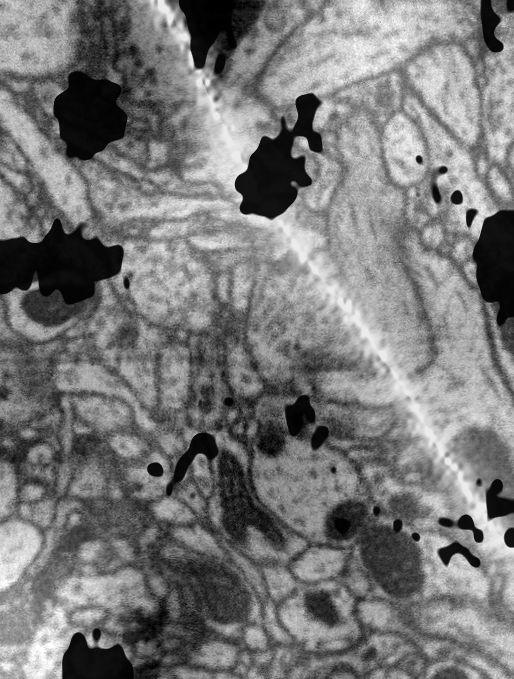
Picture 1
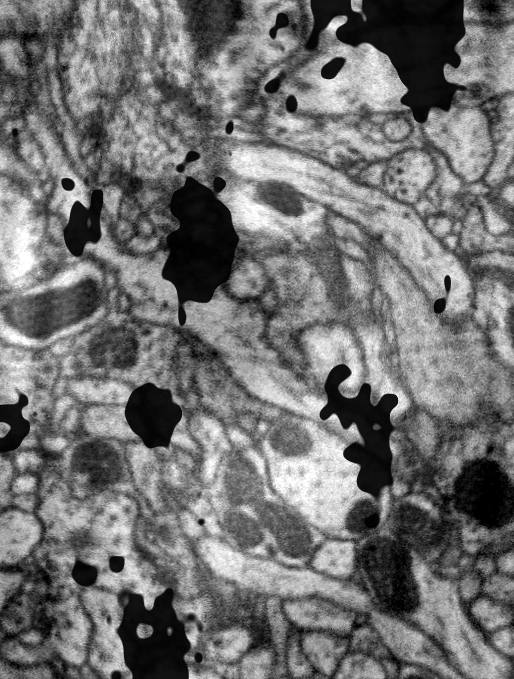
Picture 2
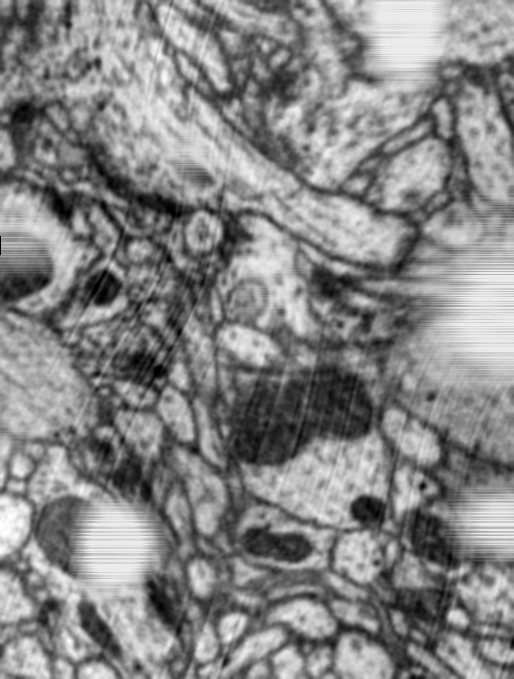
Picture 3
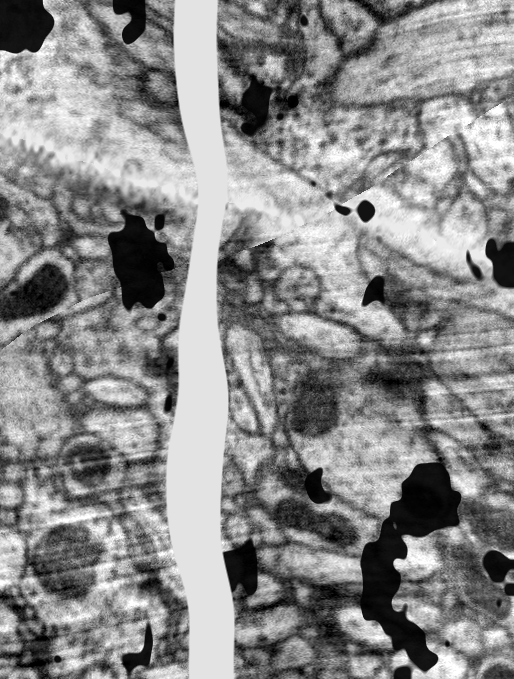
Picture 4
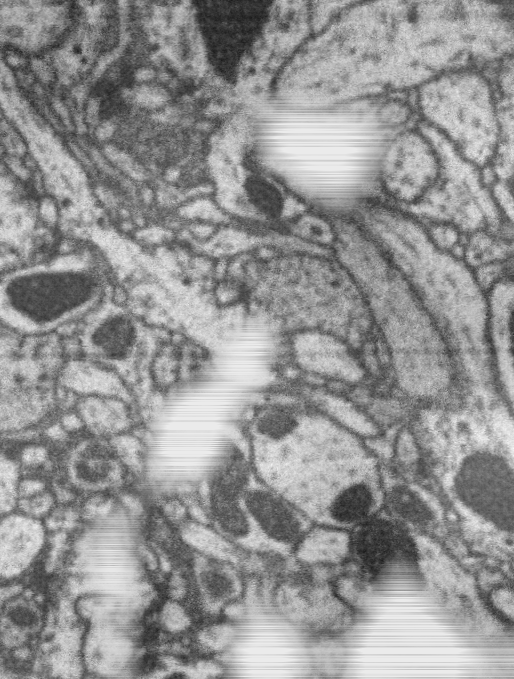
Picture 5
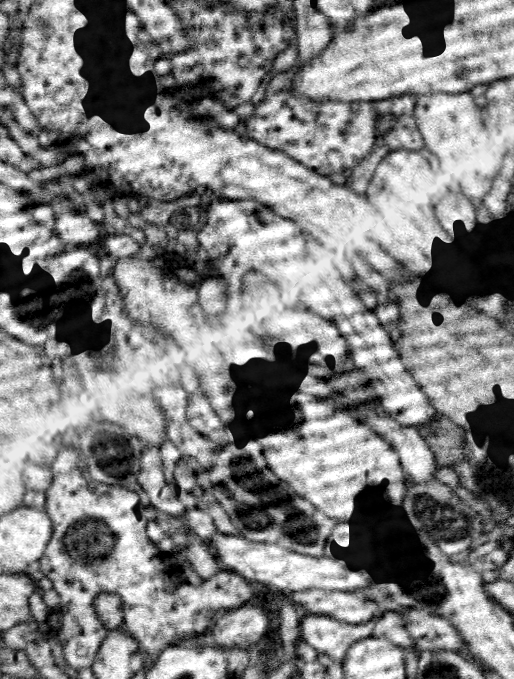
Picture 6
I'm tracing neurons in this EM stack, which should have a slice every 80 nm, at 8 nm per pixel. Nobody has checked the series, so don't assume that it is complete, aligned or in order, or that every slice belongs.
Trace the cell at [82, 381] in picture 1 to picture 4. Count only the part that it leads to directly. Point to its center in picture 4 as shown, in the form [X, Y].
[108, 390]

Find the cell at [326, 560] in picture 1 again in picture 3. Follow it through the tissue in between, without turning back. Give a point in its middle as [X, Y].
[359, 555]

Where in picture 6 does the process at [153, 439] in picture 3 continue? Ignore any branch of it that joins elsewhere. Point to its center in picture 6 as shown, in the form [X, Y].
[143, 417]

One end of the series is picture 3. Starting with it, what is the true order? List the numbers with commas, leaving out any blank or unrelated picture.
3, 4, 6, 2, 5, 1

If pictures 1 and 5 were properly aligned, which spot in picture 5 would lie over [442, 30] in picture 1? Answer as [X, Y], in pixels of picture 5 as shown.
[456, 46]

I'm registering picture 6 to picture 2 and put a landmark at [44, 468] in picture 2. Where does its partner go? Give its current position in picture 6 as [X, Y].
[59, 458]

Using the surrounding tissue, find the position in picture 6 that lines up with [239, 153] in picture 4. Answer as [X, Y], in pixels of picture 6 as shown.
[227, 140]

